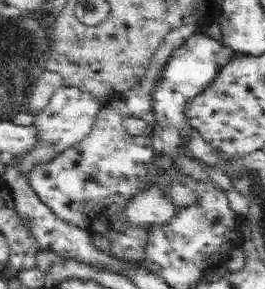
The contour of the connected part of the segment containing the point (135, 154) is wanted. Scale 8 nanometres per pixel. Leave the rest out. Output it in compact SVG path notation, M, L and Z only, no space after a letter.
M191 24L176 27L166 33L160 48L150 60L146 75L130 89L121 92L125 99L113 101L113 104L106 105L106 109L100 109L94 127L80 143L71 145L29 173L30 185L42 203L59 218L90 232L92 236L102 236L102 239L110 243L112 256L120 261L145 260L149 229L152 228L152 224L129 225L124 221L124 211L129 201L148 185L149 169L154 161L154 148L150 146L148 137L130 135L123 125L125 118L140 118L144 113L150 112L155 82L166 62L176 49L200 29L200 26Z

